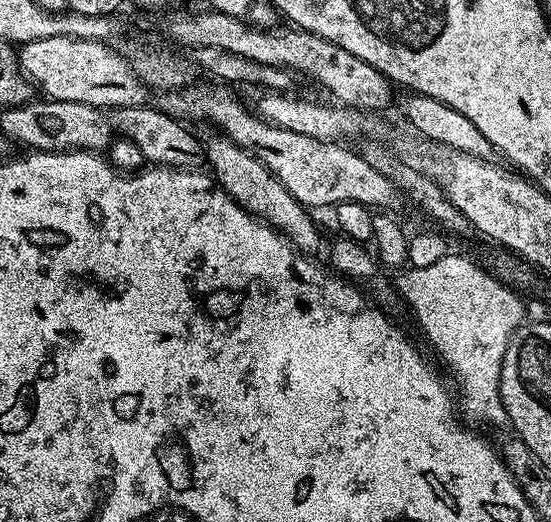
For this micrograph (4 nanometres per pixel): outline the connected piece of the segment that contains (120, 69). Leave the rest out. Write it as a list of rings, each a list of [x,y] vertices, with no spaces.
[[[73,36],[38,38],[19,45],[20,71],[40,88],[49,100],[82,102],[92,108],[135,108],[143,105],[145,85],[136,77],[131,63],[123,60],[107,43]]]

